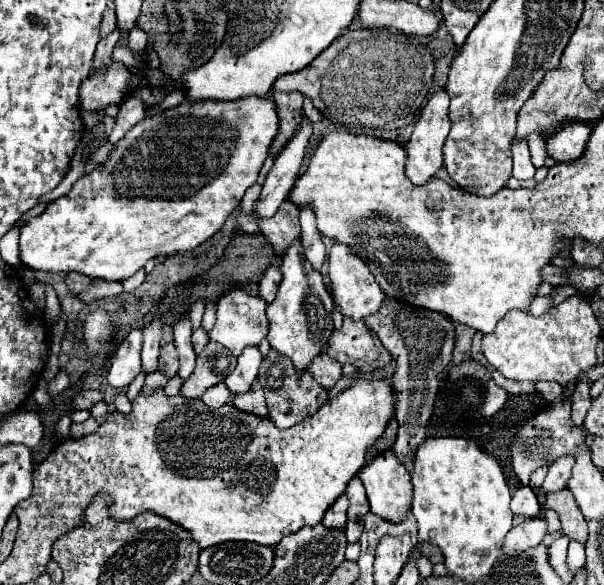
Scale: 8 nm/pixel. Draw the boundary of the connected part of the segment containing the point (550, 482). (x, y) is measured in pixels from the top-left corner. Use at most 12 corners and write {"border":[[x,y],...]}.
{"border":[[557,459],[541,485],[545,493],[565,487],[573,461]]}

